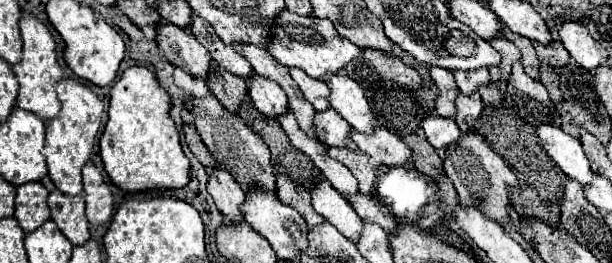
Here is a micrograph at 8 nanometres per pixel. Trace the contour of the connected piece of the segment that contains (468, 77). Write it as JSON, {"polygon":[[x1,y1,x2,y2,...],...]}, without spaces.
{"polygon":[[476,69,476,71,454,71,454,79,464,95,470,95,478,91,480,87,490,83,488,69]]}

